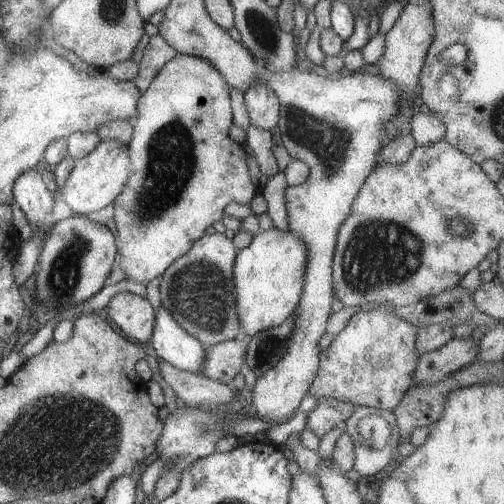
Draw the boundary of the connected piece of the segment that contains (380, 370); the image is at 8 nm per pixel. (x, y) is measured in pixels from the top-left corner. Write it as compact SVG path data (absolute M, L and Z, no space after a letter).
M383 304L351 315L329 346L320 350L318 369L307 394L316 399L333 397L359 407L392 411L410 386L419 356L414 347L418 328L397 317L394 308Z

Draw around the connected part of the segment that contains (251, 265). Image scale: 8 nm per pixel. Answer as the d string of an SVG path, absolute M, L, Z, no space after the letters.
M275 227L261 230L253 236L247 247L236 251L232 285L241 336L249 339L265 329L278 327L294 312L302 289L306 256L306 246L291 231L280 231Z

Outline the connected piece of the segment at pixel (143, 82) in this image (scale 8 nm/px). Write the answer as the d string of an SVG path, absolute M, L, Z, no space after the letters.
M159 33L149 37L149 42L143 48L142 53L141 59L137 64L137 74L131 80L139 89L140 94L147 90L151 79L163 64L170 61L177 54L176 50L173 50Z

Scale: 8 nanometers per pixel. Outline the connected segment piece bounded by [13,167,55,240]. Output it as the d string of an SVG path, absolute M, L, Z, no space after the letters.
M35 167L24 170L15 180L14 200L25 214L28 222L41 228L41 240L48 234L50 226L55 223L51 216L54 200L52 192L41 181L41 175Z

